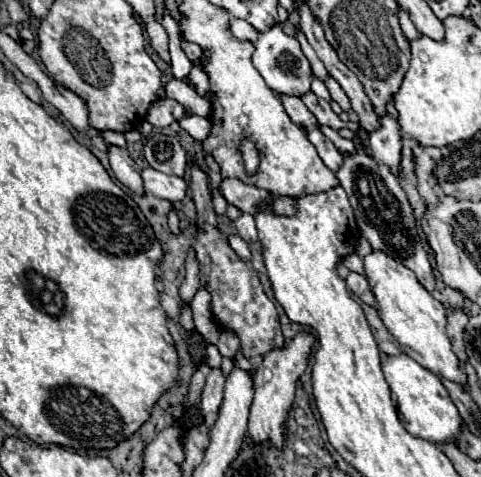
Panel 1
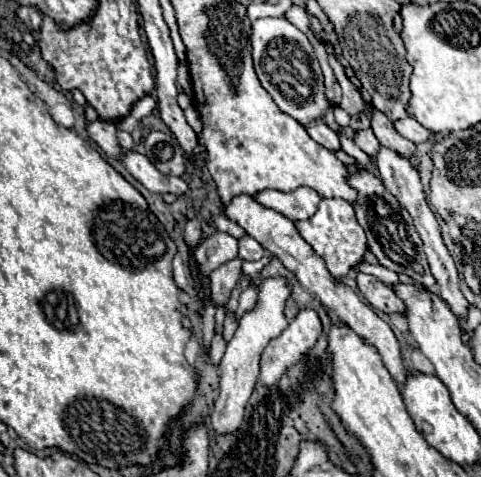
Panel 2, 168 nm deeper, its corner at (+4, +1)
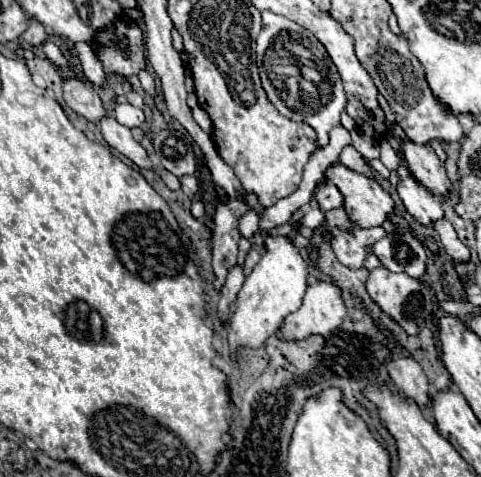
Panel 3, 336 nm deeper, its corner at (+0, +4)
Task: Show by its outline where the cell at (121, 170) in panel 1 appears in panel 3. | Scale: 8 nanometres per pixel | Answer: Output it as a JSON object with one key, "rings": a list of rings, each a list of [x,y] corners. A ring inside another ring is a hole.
{"rings":[[[66,78],[66,80],[62,80],[62,90],[64,90],[66,104],[74,112],[84,116],[86,120],[98,122],[106,114],[106,110],[102,108],[102,100],[100,100],[100,96],[96,94],[96,90],[92,88],[90,82]]]}

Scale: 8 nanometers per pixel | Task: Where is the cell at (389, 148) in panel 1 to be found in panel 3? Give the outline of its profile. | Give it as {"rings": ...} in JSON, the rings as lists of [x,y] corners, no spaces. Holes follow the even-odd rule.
{"rings":[[[400,166],[398,176],[400,184],[396,190],[408,214],[412,214],[422,226],[434,226],[434,220],[444,218],[440,200],[434,194],[430,194],[414,176],[410,176],[410,172],[404,166]]]}

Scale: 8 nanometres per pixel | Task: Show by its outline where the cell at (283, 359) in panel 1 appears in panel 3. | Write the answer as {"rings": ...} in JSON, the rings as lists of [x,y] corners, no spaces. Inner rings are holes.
{"rings":[[[316,280],[308,284],[302,306],[286,316],[280,336],[284,340],[300,340],[312,334],[330,334],[346,318],[342,290],[330,280]]]}

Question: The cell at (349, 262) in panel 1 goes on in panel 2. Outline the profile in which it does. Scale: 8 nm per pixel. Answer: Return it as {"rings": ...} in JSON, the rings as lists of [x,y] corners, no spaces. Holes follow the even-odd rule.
{"rings":[[[362,261],[356,266],[356,269],[365,274],[371,274],[379,278],[387,285],[395,285],[396,283],[400,283],[397,273],[390,271],[379,264],[370,265]]]}

